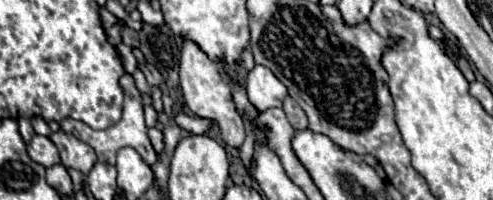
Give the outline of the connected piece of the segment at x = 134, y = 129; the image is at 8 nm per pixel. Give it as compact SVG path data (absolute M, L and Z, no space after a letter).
M124 74L124 76L120 78L120 84L122 84L122 90L124 90L124 108L122 108L122 118L120 118L120 122L116 122L114 126L110 126L110 128L106 128L106 130L94 130L94 128L86 126L84 122L62 120L62 122L60 122L60 128L62 128L64 132L74 134L78 140L86 142L88 146L92 146L94 152L98 154L98 160L104 160L104 162L108 162L108 164L110 164L110 162L114 164L116 152L118 152L120 148L124 148L124 146L130 146L130 148L134 148L134 150L142 156L142 160L144 160L148 166L152 166L158 156L156 156L156 152L154 152L154 148L152 148L152 144L150 144L148 128L146 128L146 124L144 124L142 94L140 94L138 88L134 86L134 78L132 78L130 74Z

